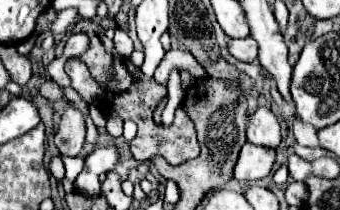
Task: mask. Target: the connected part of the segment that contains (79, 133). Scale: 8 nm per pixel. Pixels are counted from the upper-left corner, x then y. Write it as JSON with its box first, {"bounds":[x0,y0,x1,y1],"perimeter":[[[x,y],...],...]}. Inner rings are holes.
{"bounds":[55,105,85,157],"perimeter":[[[71,105],[61,113],[55,145],[61,155],[75,157],[79,155],[83,143],[85,143],[85,119],[83,119],[83,113]]]}

